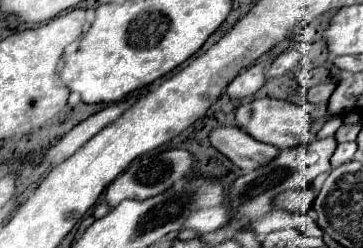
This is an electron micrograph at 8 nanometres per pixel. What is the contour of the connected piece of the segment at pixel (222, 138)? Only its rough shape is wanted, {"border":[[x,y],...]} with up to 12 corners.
{"border":[[219,126],[209,142],[237,168],[259,168],[279,154],[241,128]]}

